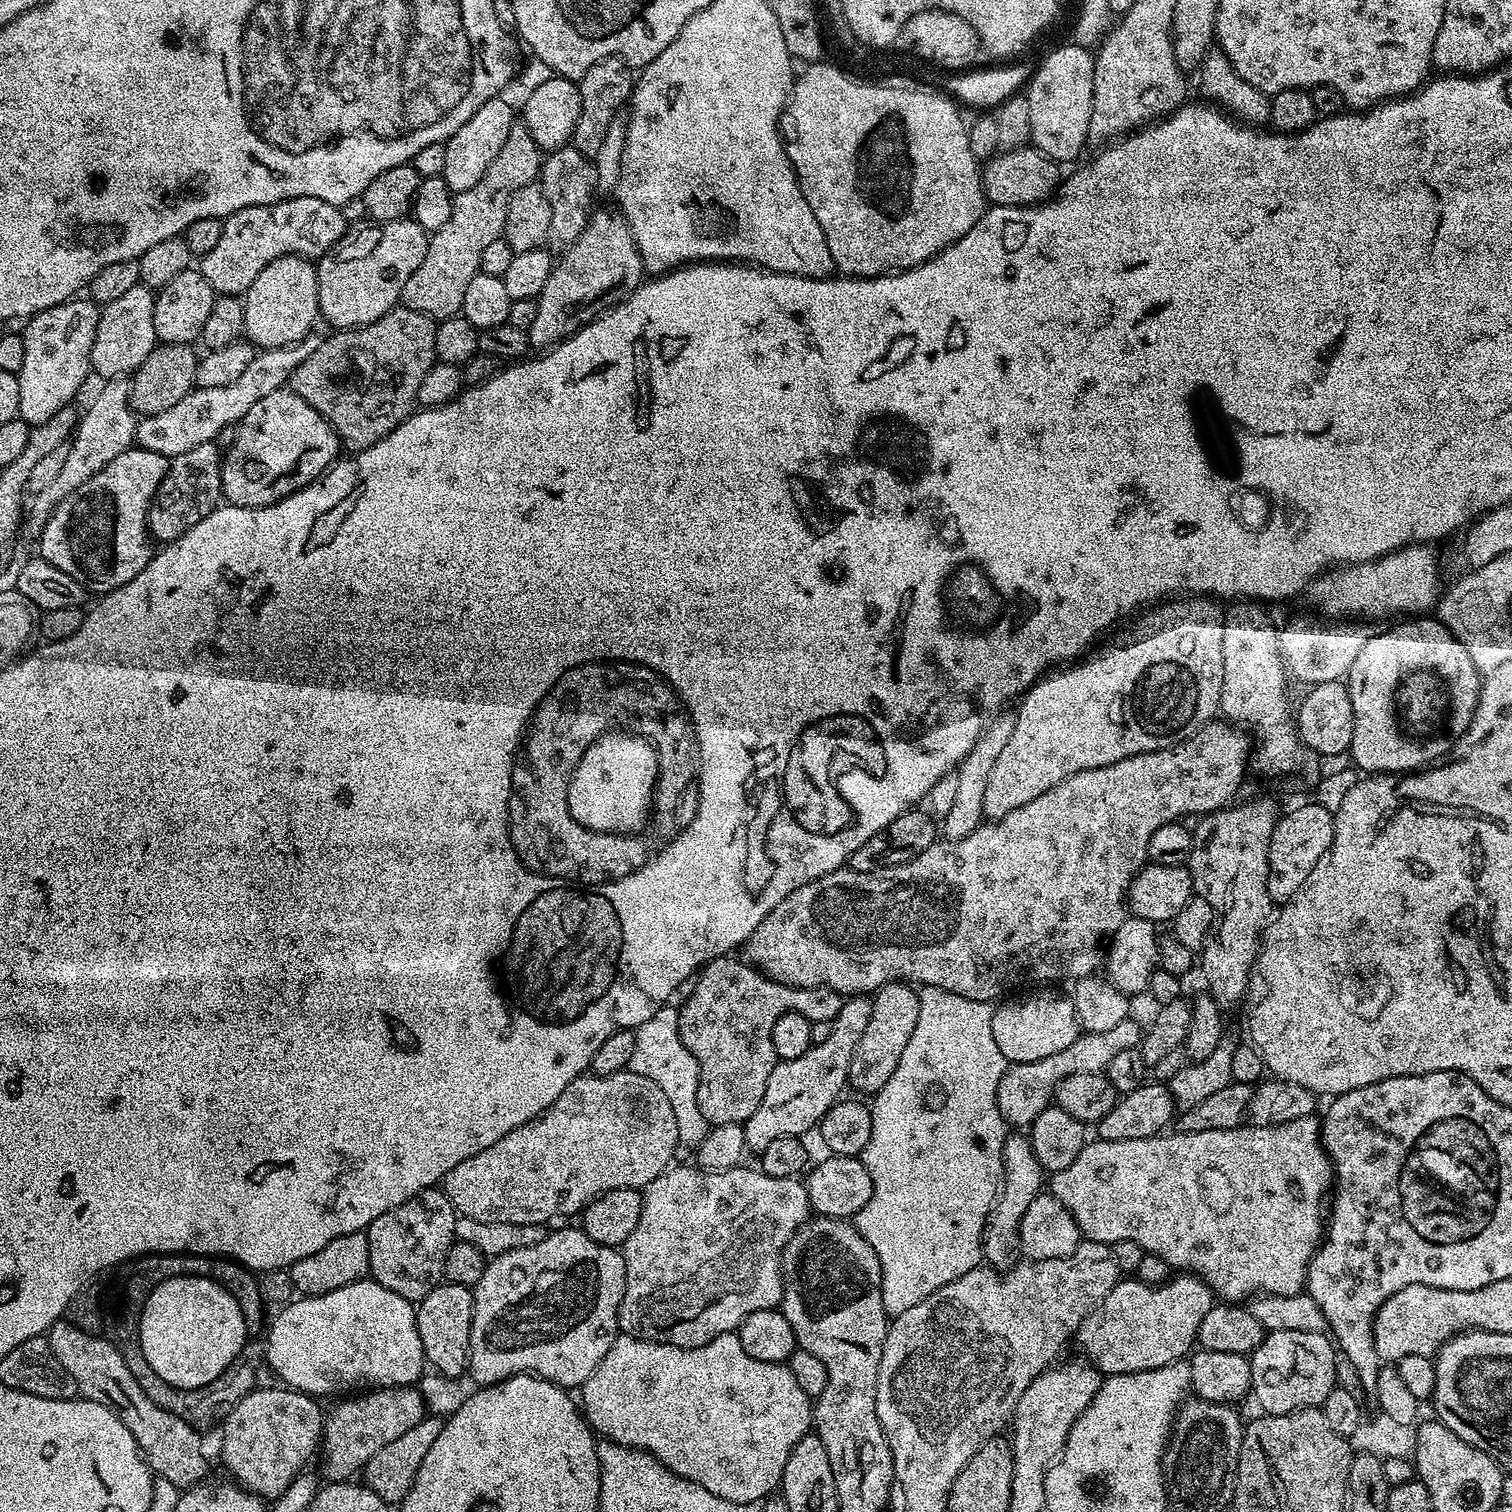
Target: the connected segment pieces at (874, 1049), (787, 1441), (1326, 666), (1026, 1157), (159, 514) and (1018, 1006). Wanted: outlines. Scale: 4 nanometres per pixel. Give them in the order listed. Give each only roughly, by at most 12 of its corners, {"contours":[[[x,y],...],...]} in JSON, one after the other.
{"contours":[[[907,982],[871,997],[869,1022],[848,1084],[886,1086],[918,1023],[919,991]],[[736,1332],[617,1335],[597,1437],[743,1504],[779,1489],[813,1397]],[[1364,622],[1279,629],[1287,675],[1344,680],[1370,635]],[[1027,1135],[1003,1146],[1004,1174],[981,1255],[1007,1271],[1044,1171]],[[215,443],[171,457],[148,507],[153,541],[182,538],[222,500]],[[1032,990],[993,1011],[1012,1064],[1050,1058],[1082,1031],[1071,995]]]}

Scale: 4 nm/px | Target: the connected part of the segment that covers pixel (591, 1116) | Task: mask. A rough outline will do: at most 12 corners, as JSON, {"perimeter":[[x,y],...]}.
{"perimeter":[[576,1077],[442,1190],[547,1225],[673,1163],[662,1086]]}

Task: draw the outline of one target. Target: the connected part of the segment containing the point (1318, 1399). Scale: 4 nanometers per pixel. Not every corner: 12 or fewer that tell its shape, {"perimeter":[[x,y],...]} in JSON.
{"perimeter":[[1320,1330],[1268,1332],[1250,1392],[1270,1416],[1323,1405],[1337,1387]]}

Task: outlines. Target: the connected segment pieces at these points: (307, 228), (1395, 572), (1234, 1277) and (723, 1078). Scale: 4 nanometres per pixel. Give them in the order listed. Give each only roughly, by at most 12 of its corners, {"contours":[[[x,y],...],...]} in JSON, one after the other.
{"contours":[[[299,196],[226,217],[198,270],[240,296],[283,256],[319,258],[350,228]],[[1409,544],[1311,585],[1328,618],[1424,614],[1435,547]],[[1315,1115],[1085,1143],[1050,1191],[1221,1301],[1298,1296]],[[705,964],[678,1030],[709,1125],[743,1125],[777,1063],[774,1022],[831,1022],[840,993]]]}

